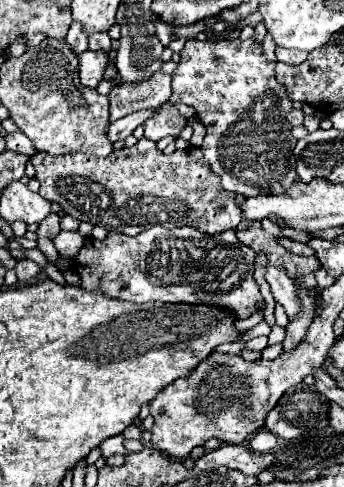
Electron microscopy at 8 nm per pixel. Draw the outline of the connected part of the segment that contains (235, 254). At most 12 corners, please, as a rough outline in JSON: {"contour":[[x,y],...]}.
{"contour":[[234,230],[86,240],[84,290],[128,302],[266,306]]}

